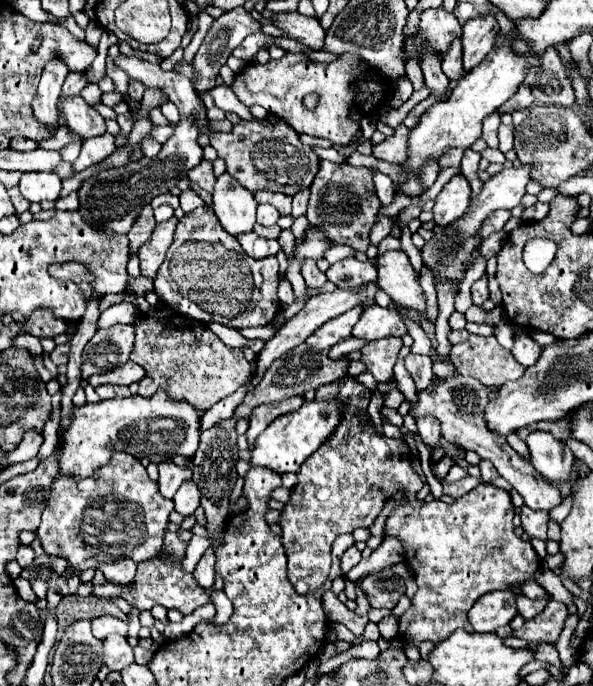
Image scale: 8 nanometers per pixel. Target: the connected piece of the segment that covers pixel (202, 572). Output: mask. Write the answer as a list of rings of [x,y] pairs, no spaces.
[[[209,548],[203,554],[203,558],[195,566],[193,574],[195,574],[195,580],[199,586],[213,588],[213,584],[215,584],[215,552],[213,552],[213,548]]]

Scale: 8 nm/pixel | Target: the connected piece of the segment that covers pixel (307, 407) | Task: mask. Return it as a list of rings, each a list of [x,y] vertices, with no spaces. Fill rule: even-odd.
[[[311,400],[305,402],[297,412],[289,412],[271,422],[255,440],[255,448],[251,452],[251,464],[269,468],[277,474],[297,472],[299,466],[321,446],[325,444],[337,430],[343,420],[345,406],[339,400]]]

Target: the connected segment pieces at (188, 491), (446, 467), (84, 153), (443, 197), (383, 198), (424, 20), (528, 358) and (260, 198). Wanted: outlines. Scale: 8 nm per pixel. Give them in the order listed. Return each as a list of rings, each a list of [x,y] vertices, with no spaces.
[[[193,480],[183,482],[181,488],[177,490],[177,494],[173,496],[175,510],[181,512],[183,516],[191,516],[199,508],[199,500],[201,500],[201,492]]]
[[[444,457],[439,462],[437,462],[435,466],[432,466],[431,470],[432,470],[433,475],[437,479],[439,479],[447,475],[452,465],[453,465],[452,459],[449,457]]]
[[[109,132],[101,134],[101,136],[95,136],[95,138],[89,138],[83,142],[83,148],[81,148],[81,154],[79,158],[71,164],[71,170],[73,174],[79,174],[83,172],[85,168],[105,160],[107,156],[111,156],[115,152],[115,146],[113,146],[113,136]]]
[[[453,176],[435,198],[433,214],[439,226],[447,226],[461,218],[471,202],[471,186],[465,176]]]
[[[375,171],[373,172],[373,181],[376,195],[382,206],[388,206],[392,203],[395,194],[394,184],[389,176]]]
[[[429,8],[421,14],[419,32],[413,40],[405,40],[405,52],[417,52],[421,54],[421,46],[429,44],[439,54],[443,54],[449,44],[461,36],[461,24],[457,22],[455,14],[443,10],[443,8]]]
[[[525,330],[521,334],[515,334],[515,346],[513,346],[511,352],[513,352],[513,356],[519,364],[523,364],[523,366],[535,364],[541,350],[543,348]]]
[[[255,192],[255,200],[257,202],[269,202],[269,204],[273,204],[281,212],[281,216],[289,216],[291,214],[291,196],[287,196],[287,194]]]

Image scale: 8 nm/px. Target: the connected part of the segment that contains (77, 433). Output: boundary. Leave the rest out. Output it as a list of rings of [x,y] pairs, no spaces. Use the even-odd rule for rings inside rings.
[[[157,392],[151,398],[129,396],[101,400],[97,404],[85,404],[73,408],[71,424],[59,430],[57,464],[59,478],[69,476],[83,480],[93,474],[95,468],[109,462],[113,450],[123,450],[135,458],[149,458],[151,462],[171,460],[175,454],[195,456],[199,446],[199,414],[187,402],[171,402],[167,392]]]

